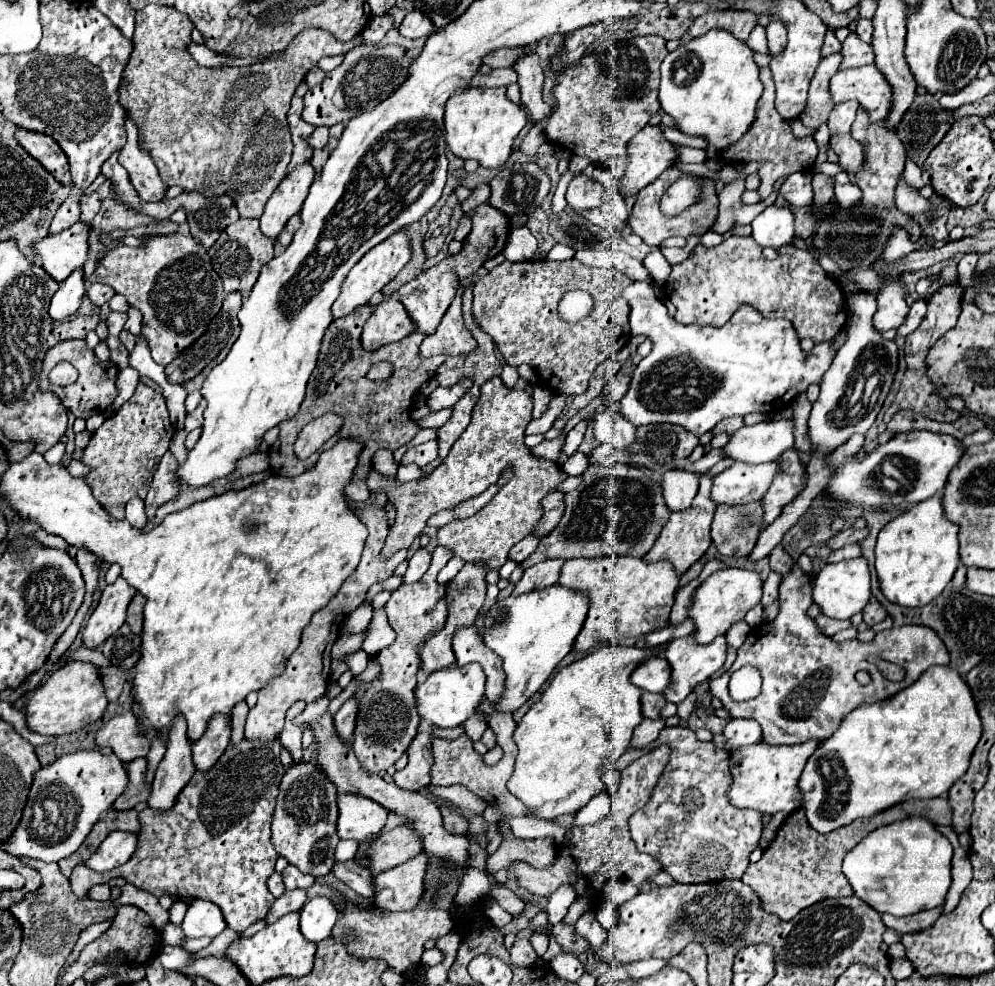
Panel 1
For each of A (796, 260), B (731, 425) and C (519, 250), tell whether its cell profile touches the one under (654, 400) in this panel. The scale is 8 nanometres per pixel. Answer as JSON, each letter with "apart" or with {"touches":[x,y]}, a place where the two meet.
{"A":{"touches":[734,312]},"B":{"touches":[719,421]},"C":"apart"}

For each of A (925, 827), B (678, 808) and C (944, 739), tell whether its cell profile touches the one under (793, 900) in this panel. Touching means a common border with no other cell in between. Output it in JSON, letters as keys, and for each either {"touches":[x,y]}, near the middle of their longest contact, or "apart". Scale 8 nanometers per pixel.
{"A":{"touches":[870,832]},"B":{"touches":[744,870]},"C":{"touches":[862,817]}}

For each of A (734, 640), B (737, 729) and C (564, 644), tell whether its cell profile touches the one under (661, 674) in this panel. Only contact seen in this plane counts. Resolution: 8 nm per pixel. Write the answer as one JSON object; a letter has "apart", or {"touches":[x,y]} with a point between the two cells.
{"A":"apart","B":"apart","C":"apart"}

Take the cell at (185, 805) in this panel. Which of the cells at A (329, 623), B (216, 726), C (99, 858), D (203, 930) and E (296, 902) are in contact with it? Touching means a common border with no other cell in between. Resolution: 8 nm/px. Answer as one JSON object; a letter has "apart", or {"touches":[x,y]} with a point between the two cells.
{"A":{"touches":[261,737]},"B":{"touches":[215,761]},"C":{"touches":[129,857]},"D":{"touches":[215,904]},"E":{"touches":[269,907]}}

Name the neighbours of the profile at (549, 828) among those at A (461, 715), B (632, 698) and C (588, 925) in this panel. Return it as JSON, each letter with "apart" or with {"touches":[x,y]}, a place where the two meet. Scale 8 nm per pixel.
{"A":"apart","B":{"touches":[540,818]},"C":"apart"}

